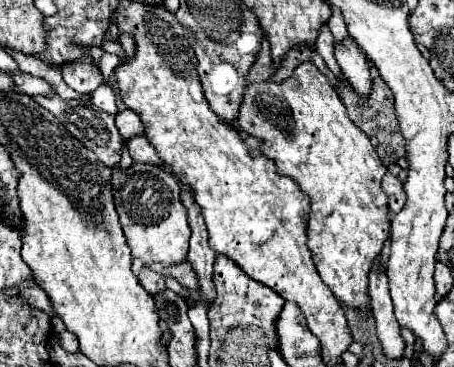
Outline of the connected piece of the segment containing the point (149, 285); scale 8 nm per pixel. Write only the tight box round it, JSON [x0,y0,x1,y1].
[139,268,165,296]

